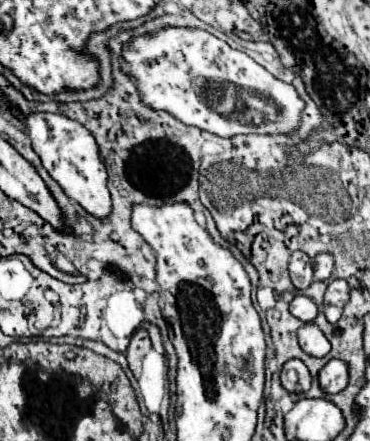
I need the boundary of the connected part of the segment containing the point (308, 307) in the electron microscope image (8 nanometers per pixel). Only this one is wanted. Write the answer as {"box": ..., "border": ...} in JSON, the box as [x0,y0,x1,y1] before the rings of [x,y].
{"box":[290,294,318,322],"border":[[[298,294],[290,302],[290,314],[296,316],[298,320],[302,320],[302,322],[312,322],[316,318],[316,314],[318,314],[318,308],[316,308],[316,304],[310,298]]]}

